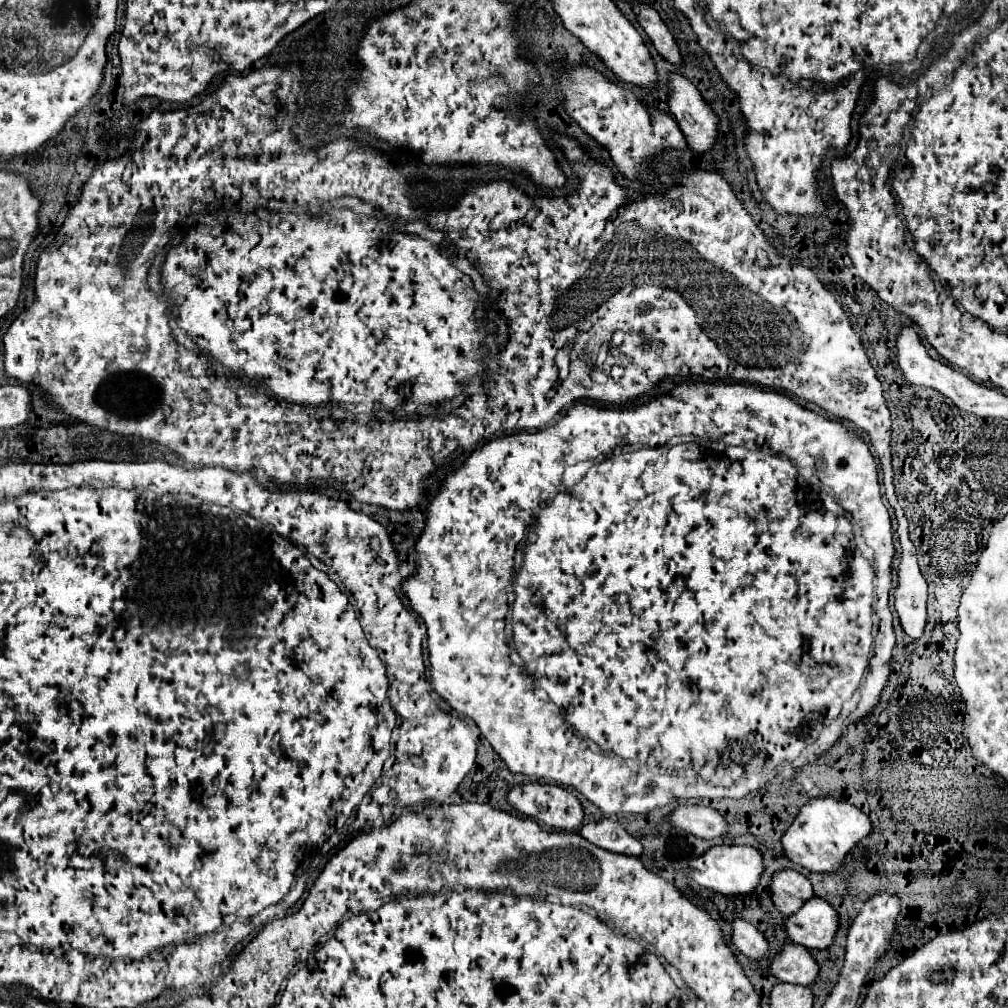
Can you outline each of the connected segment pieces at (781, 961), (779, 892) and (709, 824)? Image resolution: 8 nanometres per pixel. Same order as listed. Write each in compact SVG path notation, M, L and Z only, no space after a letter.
M797 943L785 945L769 963L771 973L785 983L795 985L811 985L817 977L817 963L809 955L809 951Z
M783 869L773 873L771 877L771 901L773 905L787 917L811 899L815 893L811 891L811 883L805 875L793 869Z
M681 805L667 815L667 821L701 839L713 839L727 833L725 819L715 809L703 805Z

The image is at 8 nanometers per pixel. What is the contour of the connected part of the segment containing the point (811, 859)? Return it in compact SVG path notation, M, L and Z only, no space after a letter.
M827 795L827 797L809 799L809 803L801 807L795 821L783 833L781 843L783 843L785 855L793 863L797 863L809 871L837 871L841 867L843 857L869 831L871 831L871 821L861 809Z

